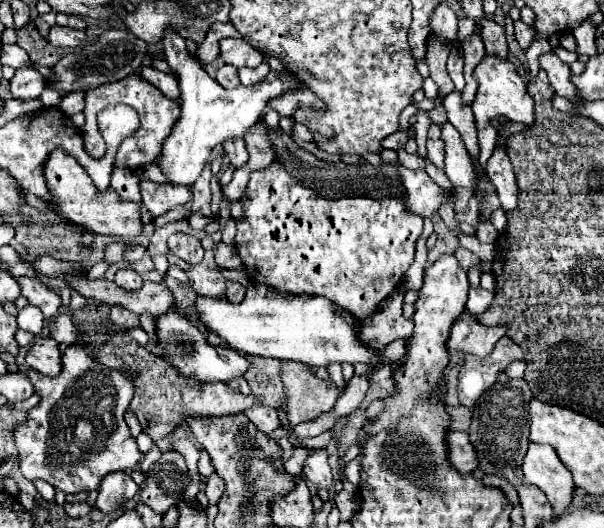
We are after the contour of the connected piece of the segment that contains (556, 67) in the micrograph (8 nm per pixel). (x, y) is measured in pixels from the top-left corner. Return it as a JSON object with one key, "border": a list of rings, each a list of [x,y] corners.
{"border":[[[548,51],[548,53],[540,55],[538,61],[540,61],[540,67],[548,73],[548,79],[550,79],[550,83],[552,83],[552,87],[556,89],[558,95],[568,97],[568,99],[574,101],[574,103],[582,103],[582,99],[576,97],[576,87],[574,87],[572,81],[570,81],[570,77],[572,77],[570,67],[568,67],[566,63],[562,63],[562,61],[554,55],[554,51]]]}

